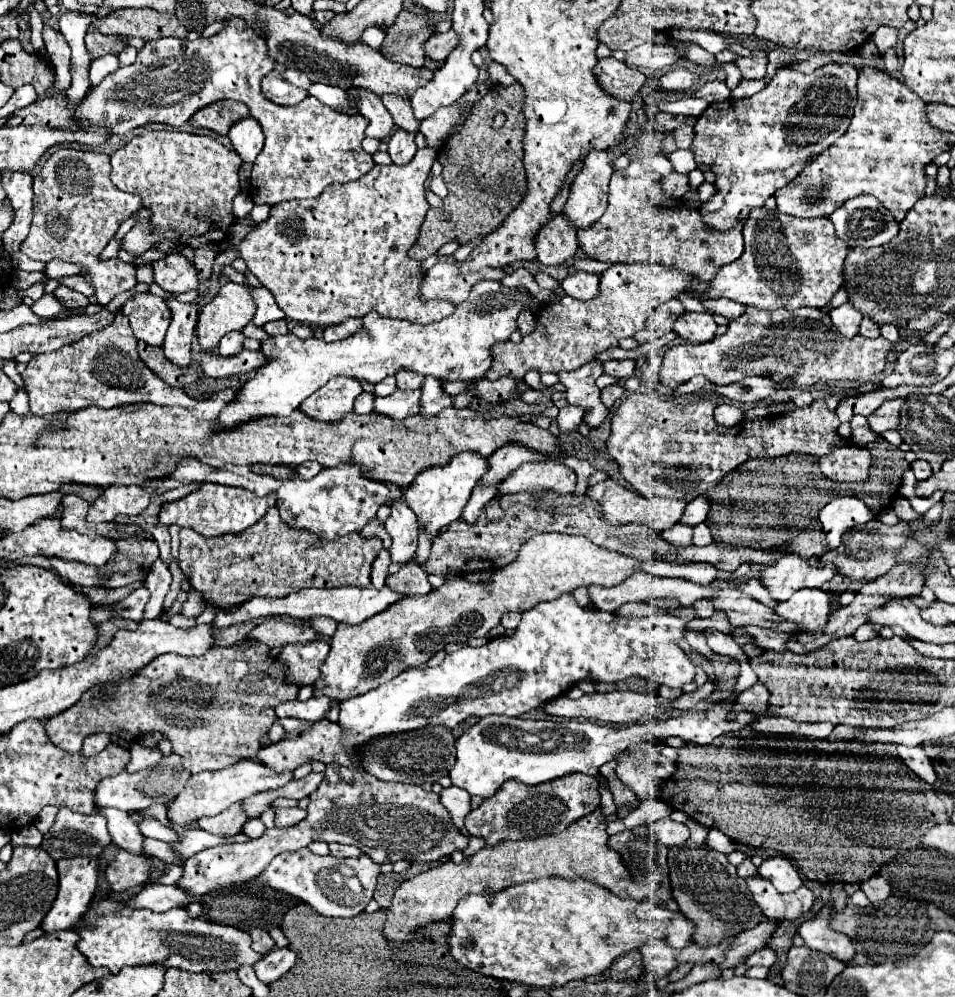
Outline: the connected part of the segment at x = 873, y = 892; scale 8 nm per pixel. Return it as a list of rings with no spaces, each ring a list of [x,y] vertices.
[[[872,876],[868,878],[864,884],[862,884],[862,890],[864,894],[868,896],[868,900],[874,904],[874,902],[880,902],[880,900],[886,900],[890,896],[890,884],[888,880],[884,880],[882,876]]]

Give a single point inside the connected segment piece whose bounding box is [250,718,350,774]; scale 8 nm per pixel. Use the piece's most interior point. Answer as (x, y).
(322, 742)

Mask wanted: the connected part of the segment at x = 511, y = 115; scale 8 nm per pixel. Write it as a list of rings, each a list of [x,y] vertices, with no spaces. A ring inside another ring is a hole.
[[[518,82],[510,86],[492,86],[490,92],[472,108],[466,122],[462,124],[462,130],[440,148],[438,162],[442,164],[442,178],[448,186],[448,196],[442,200],[442,208],[430,208],[426,212],[420,236],[416,244],[408,250],[410,258],[424,260],[450,240],[466,244],[476,236],[484,236],[520,204],[526,192],[526,172],[522,162],[522,104],[524,94]],[[498,112],[506,116],[506,124],[500,130],[494,130],[492,120]],[[508,188],[524,188],[524,192],[514,192]],[[442,210],[452,214],[448,222],[440,220]]]

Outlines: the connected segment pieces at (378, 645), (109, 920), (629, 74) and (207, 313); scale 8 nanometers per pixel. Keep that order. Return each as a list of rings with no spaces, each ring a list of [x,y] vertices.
[[[538,534],[520,548],[516,562],[496,570],[488,584],[470,584],[464,576],[456,580],[448,578],[442,588],[424,596],[404,596],[396,606],[360,624],[340,622],[330,640],[328,658],[320,666],[320,676],[312,684],[314,698],[328,696],[334,702],[344,702],[362,696],[406,668],[426,664],[432,654],[450,642],[486,636],[490,628],[500,624],[504,612],[526,612],[578,586],[616,586],[628,578],[638,564],[634,558],[604,550],[580,536]]]
[[[100,898],[100,900],[92,900],[86,918],[84,918],[84,926],[80,926],[78,930],[78,944],[76,948],[86,956],[86,960],[92,966],[106,966],[112,974],[118,974],[124,966],[138,966],[138,964],[160,964],[164,962],[166,966],[174,966],[174,968],[182,968],[188,972],[224,972],[224,970],[238,970],[244,964],[254,964],[258,962],[260,954],[252,950],[252,940],[248,936],[248,932],[242,932],[238,928],[232,926],[224,926],[224,924],[214,924],[208,922],[204,918],[190,918],[186,910],[168,910],[164,914],[152,912],[152,910],[144,910],[144,908],[130,908],[126,904],[120,902],[112,902],[108,898]]]
[[[616,58],[598,60],[594,74],[598,76],[600,86],[608,94],[612,94],[620,100],[628,100],[628,102],[640,92],[642,84],[646,80],[646,76],[638,68],[630,68]]]
[[[234,282],[224,284],[218,296],[202,306],[196,326],[198,344],[202,350],[212,352],[224,334],[242,330],[252,320],[254,312],[256,304],[244,286]]]

